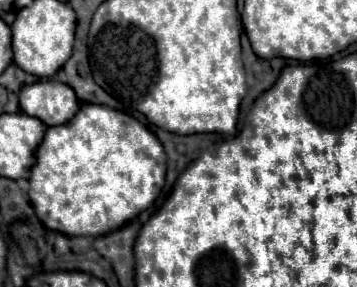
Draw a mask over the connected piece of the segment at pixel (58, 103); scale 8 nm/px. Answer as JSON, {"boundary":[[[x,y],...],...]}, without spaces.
{"boundary":[[[41,80],[21,88],[21,110],[29,116],[41,118],[47,126],[57,126],[73,118],[79,110],[79,100],[71,86],[59,80]]]}

